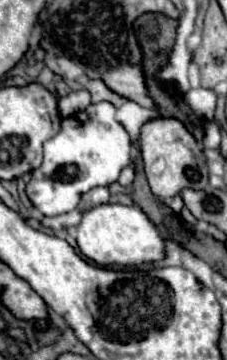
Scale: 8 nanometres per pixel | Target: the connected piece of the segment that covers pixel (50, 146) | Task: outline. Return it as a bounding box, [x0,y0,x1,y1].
[25,102,131,216]

